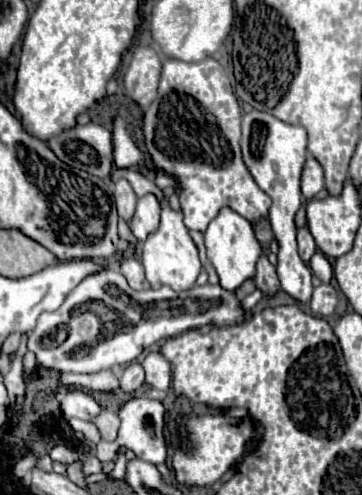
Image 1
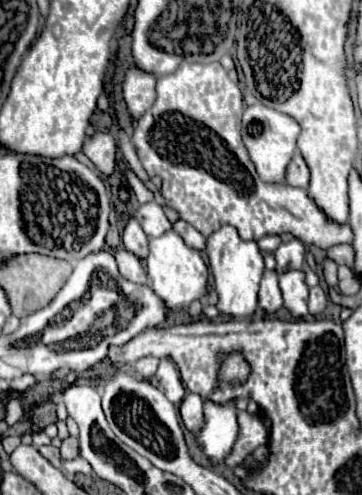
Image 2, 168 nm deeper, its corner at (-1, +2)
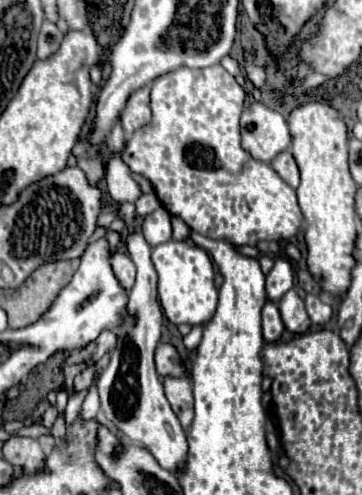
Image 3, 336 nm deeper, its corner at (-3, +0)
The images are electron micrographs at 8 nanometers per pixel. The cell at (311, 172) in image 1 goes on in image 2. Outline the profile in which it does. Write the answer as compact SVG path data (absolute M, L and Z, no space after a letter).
M299 151L295 153L293 161L289 163L287 167L287 185L291 187L301 187L301 189L307 189L307 183L311 179L311 173L309 173L309 167L303 159L303 155L299 155Z

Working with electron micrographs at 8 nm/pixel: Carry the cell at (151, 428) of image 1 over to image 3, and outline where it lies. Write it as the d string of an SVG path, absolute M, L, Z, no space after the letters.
M133 233L125 239L125 243L137 267L137 281L129 291L127 315L117 329L117 345L111 351L111 361L97 383L101 397L101 415L127 439L143 443L163 469L177 471L185 467L187 439L179 419L165 399L163 383L159 381L153 361L163 323L161 305L157 301L157 271L151 263L151 245L143 235Z

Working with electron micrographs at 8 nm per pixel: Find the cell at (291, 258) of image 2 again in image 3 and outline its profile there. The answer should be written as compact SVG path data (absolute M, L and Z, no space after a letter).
M277 257L275 267L267 275L267 283L265 283L267 299L277 303L291 287L293 287L293 269L289 261L285 261L285 257Z

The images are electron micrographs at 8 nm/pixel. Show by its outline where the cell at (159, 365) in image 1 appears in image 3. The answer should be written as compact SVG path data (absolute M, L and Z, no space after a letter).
M165 377L165 397L171 403L183 429L187 429L193 421L193 389L189 379Z

